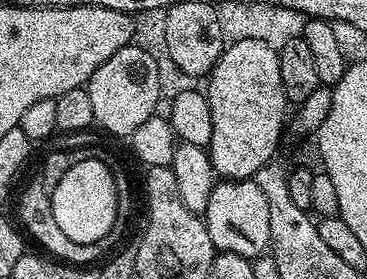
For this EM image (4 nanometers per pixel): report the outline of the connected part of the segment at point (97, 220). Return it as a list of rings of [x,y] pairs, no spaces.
[[[81,160],[58,180],[58,184],[50,191],[52,207],[54,208],[54,220],[58,228],[70,240],[78,244],[93,244],[102,240],[115,226],[116,220],[116,184],[112,175],[112,167],[102,160]]]

